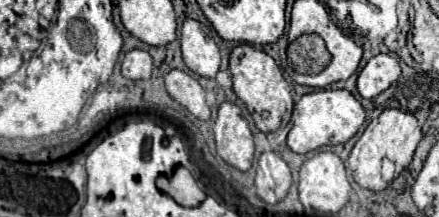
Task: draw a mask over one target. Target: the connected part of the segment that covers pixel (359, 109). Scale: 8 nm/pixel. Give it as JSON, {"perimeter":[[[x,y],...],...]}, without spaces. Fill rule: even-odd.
{"perimeter":[[[346,89],[332,91],[314,91],[304,95],[292,113],[292,129],[288,133],[288,147],[294,153],[308,153],[324,145],[340,145],[346,143],[366,121],[364,107],[360,101]]]}

